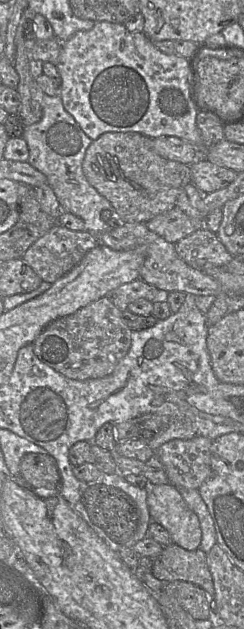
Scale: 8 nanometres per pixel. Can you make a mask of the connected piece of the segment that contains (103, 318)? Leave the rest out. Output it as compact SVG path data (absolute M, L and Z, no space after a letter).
M102 297L75 313L58 318L51 322L37 336L33 343L34 353L45 364L67 378L87 380L103 378L111 374L131 346L132 330L125 324L122 311L108 297Z

